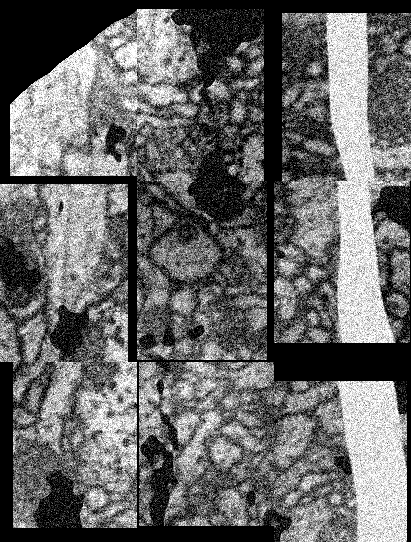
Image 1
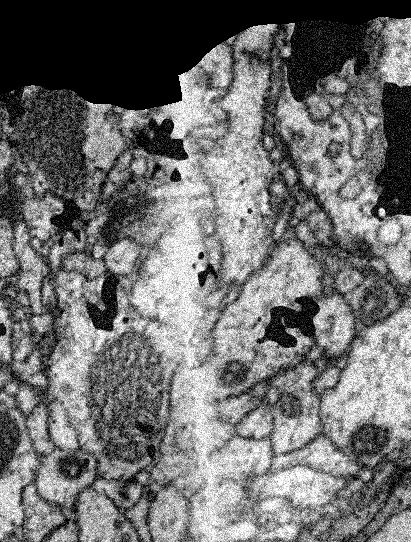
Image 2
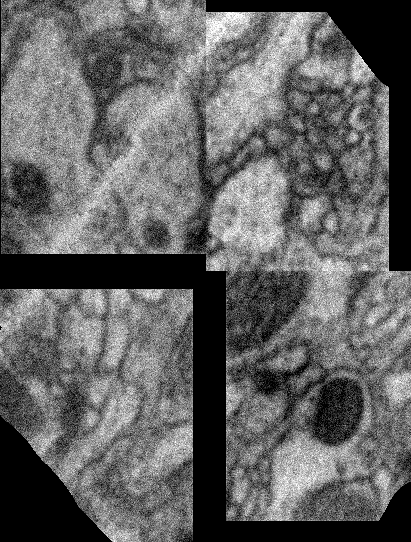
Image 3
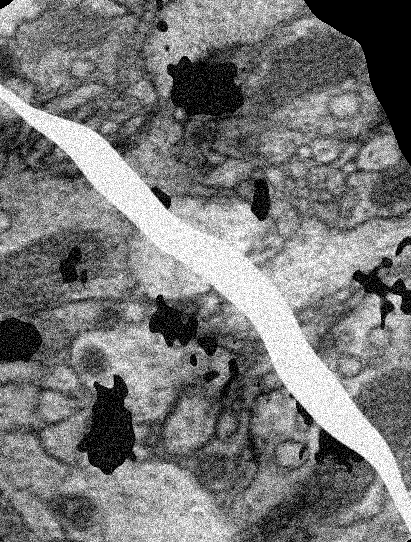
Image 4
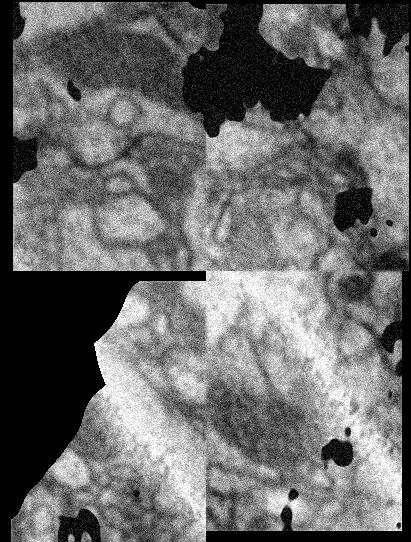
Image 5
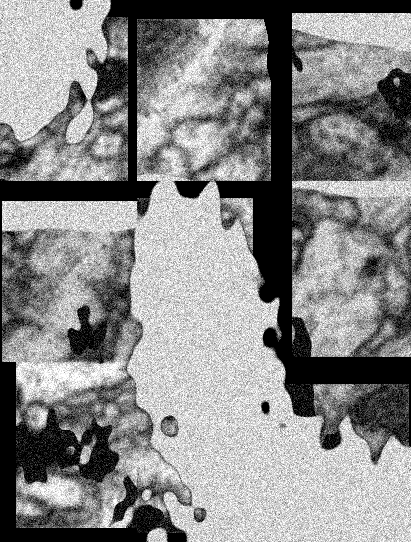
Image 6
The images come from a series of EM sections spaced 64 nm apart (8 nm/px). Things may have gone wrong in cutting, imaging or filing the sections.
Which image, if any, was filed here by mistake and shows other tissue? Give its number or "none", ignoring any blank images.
1

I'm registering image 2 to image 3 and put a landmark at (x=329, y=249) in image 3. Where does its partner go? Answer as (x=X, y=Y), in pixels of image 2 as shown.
(x=86, y=270)

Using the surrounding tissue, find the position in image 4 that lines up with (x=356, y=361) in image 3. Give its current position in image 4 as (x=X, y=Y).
(x=16, y=156)

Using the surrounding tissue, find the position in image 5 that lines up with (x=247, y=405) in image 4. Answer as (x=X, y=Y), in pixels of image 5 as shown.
(x=94, y=172)

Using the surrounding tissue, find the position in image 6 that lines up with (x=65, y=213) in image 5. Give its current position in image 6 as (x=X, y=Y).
(x=30, y=261)

